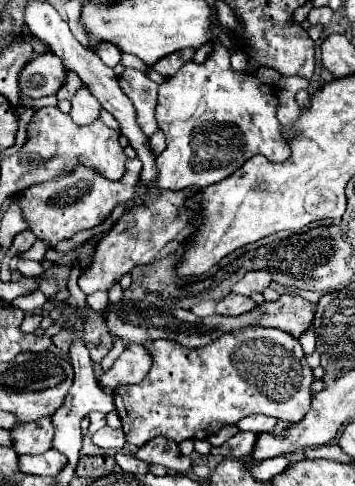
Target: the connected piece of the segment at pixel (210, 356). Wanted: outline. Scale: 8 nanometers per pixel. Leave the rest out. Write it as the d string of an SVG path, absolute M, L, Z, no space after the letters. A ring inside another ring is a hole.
M249 327L241 329L239 333L223 335L199 349L187 349L165 339L145 343L145 347L153 357L153 365L147 377L141 383L121 385L115 389L115 407L123 423L125 441L137 447L159 435L169 437L177 443L185 439L209 439L221 427L235 425L239 419L257 413L275 417L283 423L297 423L309 411L309 385L313 383L313 373L305 361L299 341L287 337L281 329Z

